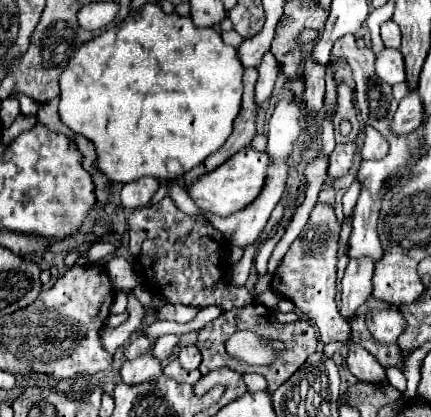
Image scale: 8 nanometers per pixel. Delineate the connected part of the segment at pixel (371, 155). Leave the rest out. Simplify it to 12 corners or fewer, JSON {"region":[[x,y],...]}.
{"region":[[366,131],[362,159],[382,159],[388,153],[388,141]]}

